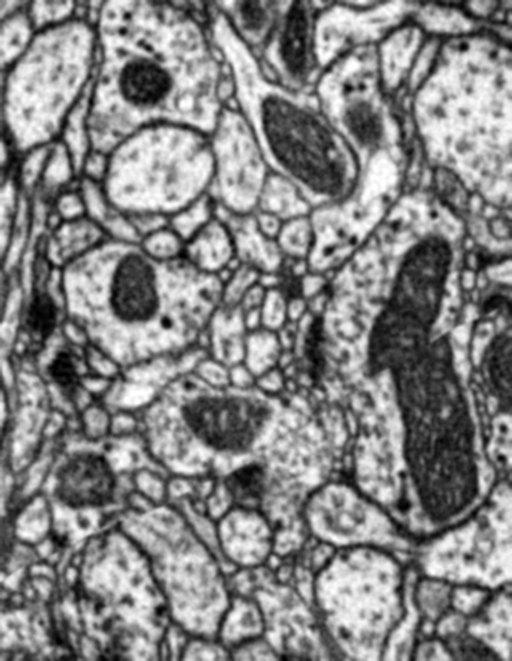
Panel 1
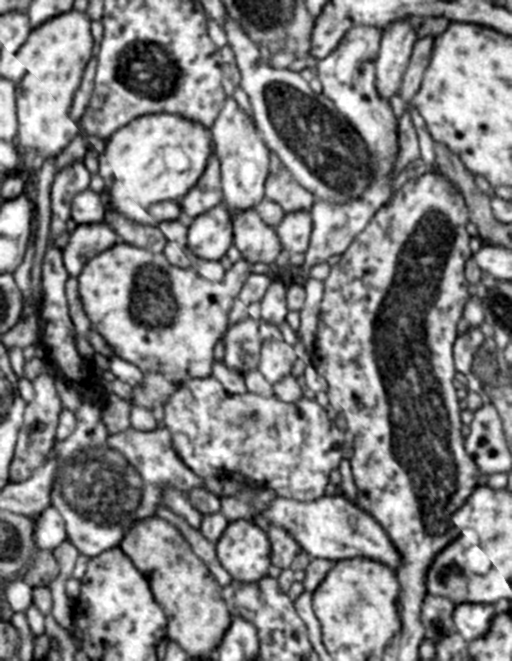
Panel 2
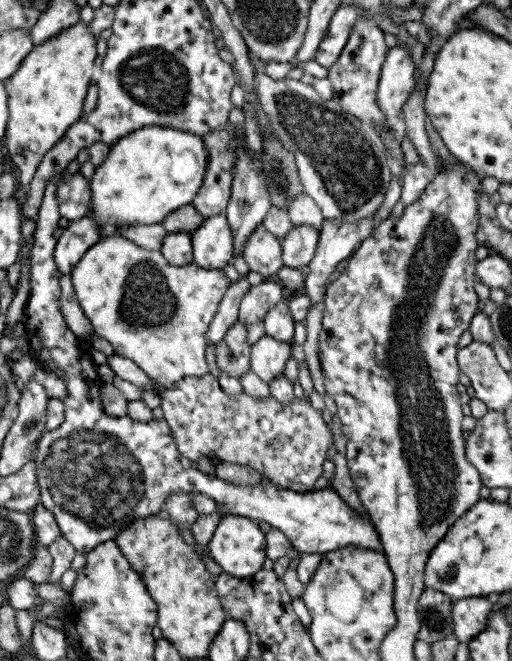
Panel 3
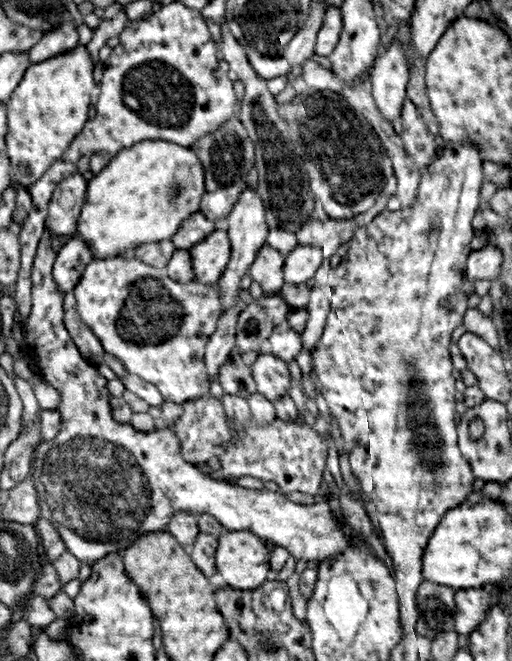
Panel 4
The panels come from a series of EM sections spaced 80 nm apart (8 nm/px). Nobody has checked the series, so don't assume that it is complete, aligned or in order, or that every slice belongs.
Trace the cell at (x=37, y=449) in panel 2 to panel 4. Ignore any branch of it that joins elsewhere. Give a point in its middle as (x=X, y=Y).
(x=18, y=460)

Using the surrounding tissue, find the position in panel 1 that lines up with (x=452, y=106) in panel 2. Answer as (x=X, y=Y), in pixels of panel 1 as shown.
(x=450, y=120)

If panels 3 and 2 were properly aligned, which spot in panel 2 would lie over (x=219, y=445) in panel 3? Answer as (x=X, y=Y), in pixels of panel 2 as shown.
(x=226, y=453)

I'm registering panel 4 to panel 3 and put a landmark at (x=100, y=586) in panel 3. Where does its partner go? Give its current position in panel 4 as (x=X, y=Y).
(x=103, y=598)

